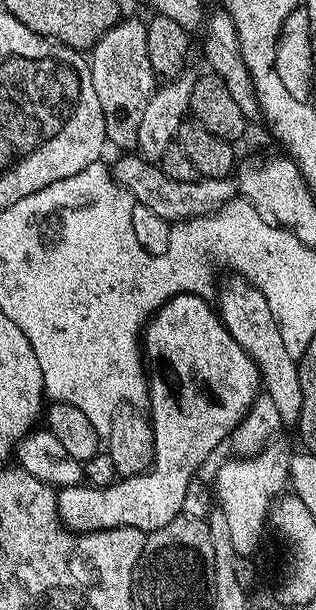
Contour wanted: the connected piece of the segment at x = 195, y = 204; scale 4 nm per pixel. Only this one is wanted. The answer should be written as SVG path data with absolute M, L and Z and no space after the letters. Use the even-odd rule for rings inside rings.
M120 155L116 165L111 166L115 181L124 186L139 204L145 205L162 220L169 223L188 223L194 217L205 217L222 208L227 201L233 200L238 193L235 180L224 178L203 178L190 183L178 183L178 179L170 179L162 172L159 164L145 161L139 155Z

